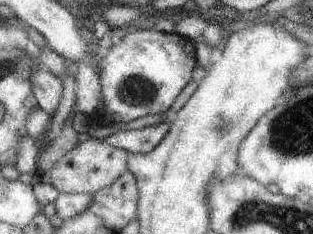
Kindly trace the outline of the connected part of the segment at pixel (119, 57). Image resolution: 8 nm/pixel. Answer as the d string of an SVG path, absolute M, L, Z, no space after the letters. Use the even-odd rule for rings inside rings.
M150 28L129 32L120 39L120 42L104 50L103 60L98 71L99 94L101 94L101 114L89 114L89 123L113 124L121 126L129 120L135 120L148 114L155 115L166 111L183 87L191 80L191 73L196 67L194 41L187 40L175 33L164 33Z

